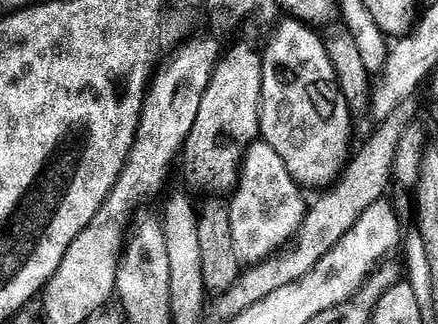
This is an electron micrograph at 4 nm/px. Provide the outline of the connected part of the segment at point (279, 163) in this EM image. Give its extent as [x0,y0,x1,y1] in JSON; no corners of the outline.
[227,148,306,268]

